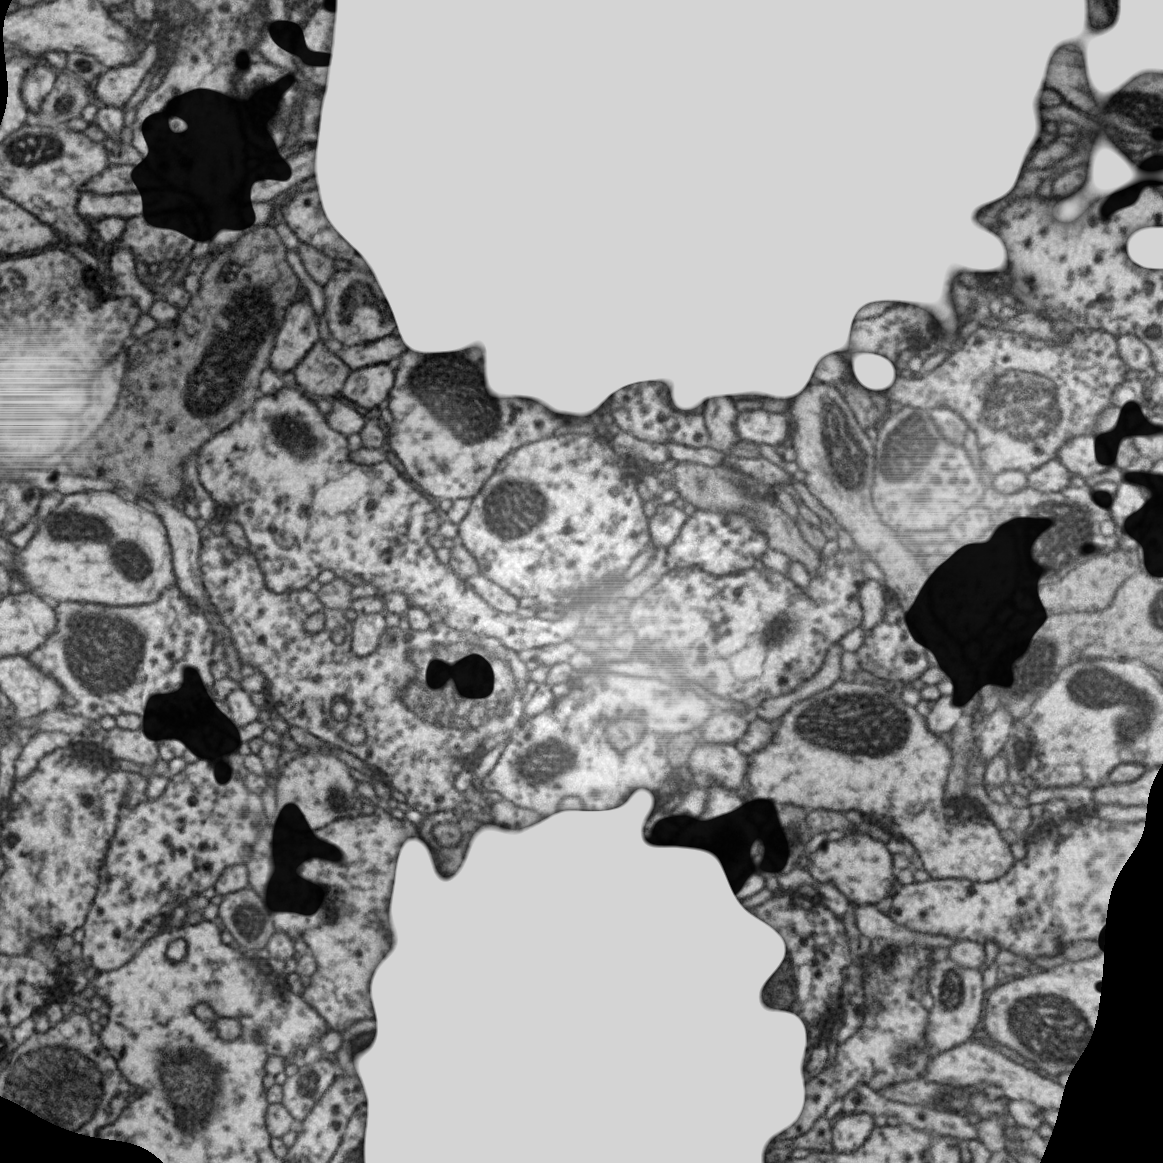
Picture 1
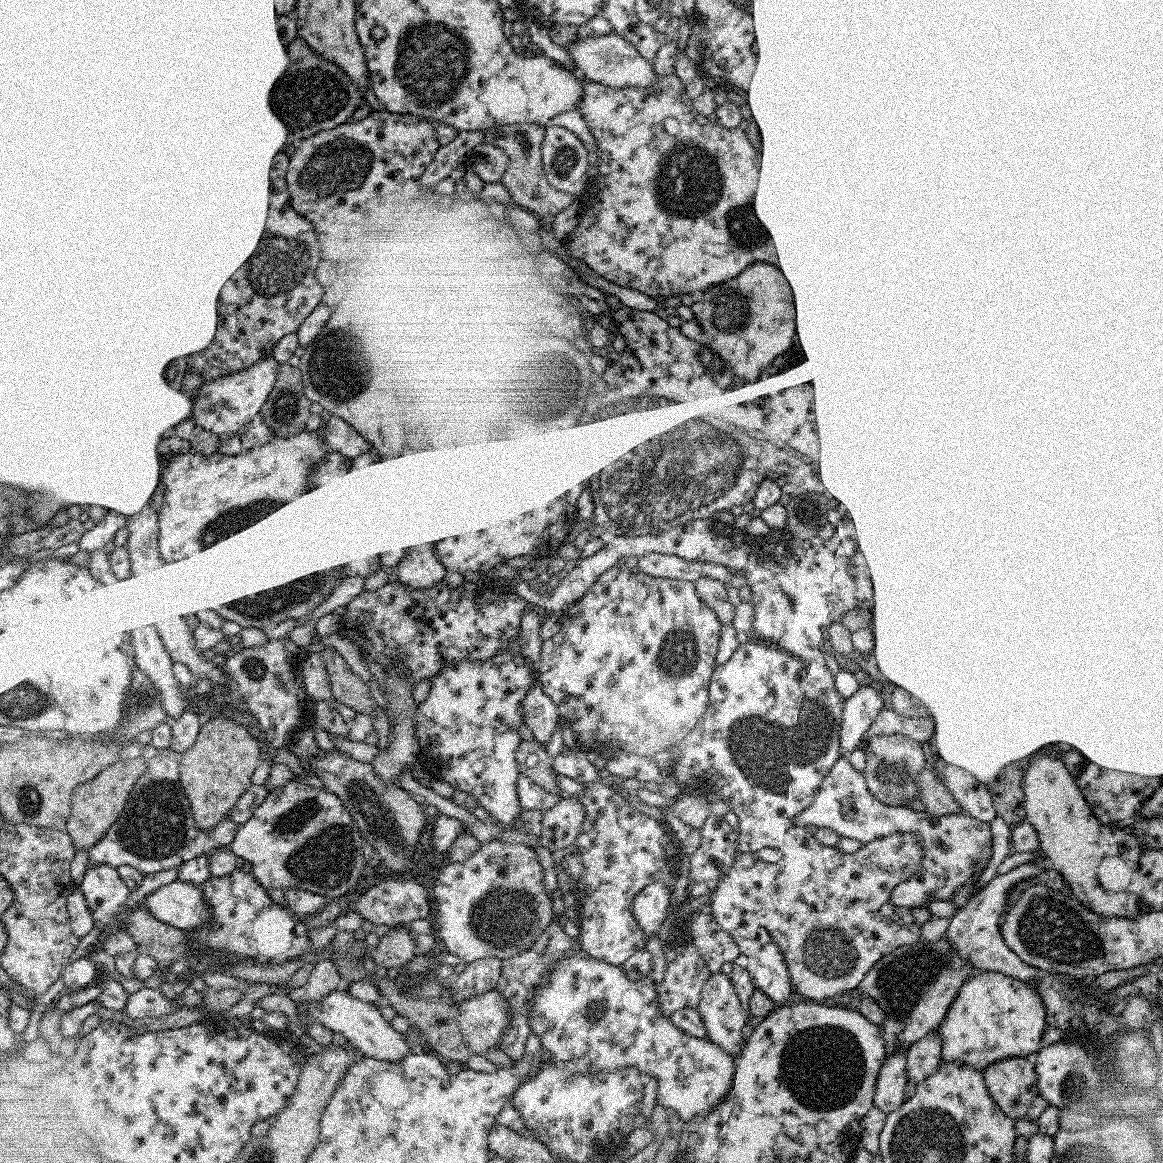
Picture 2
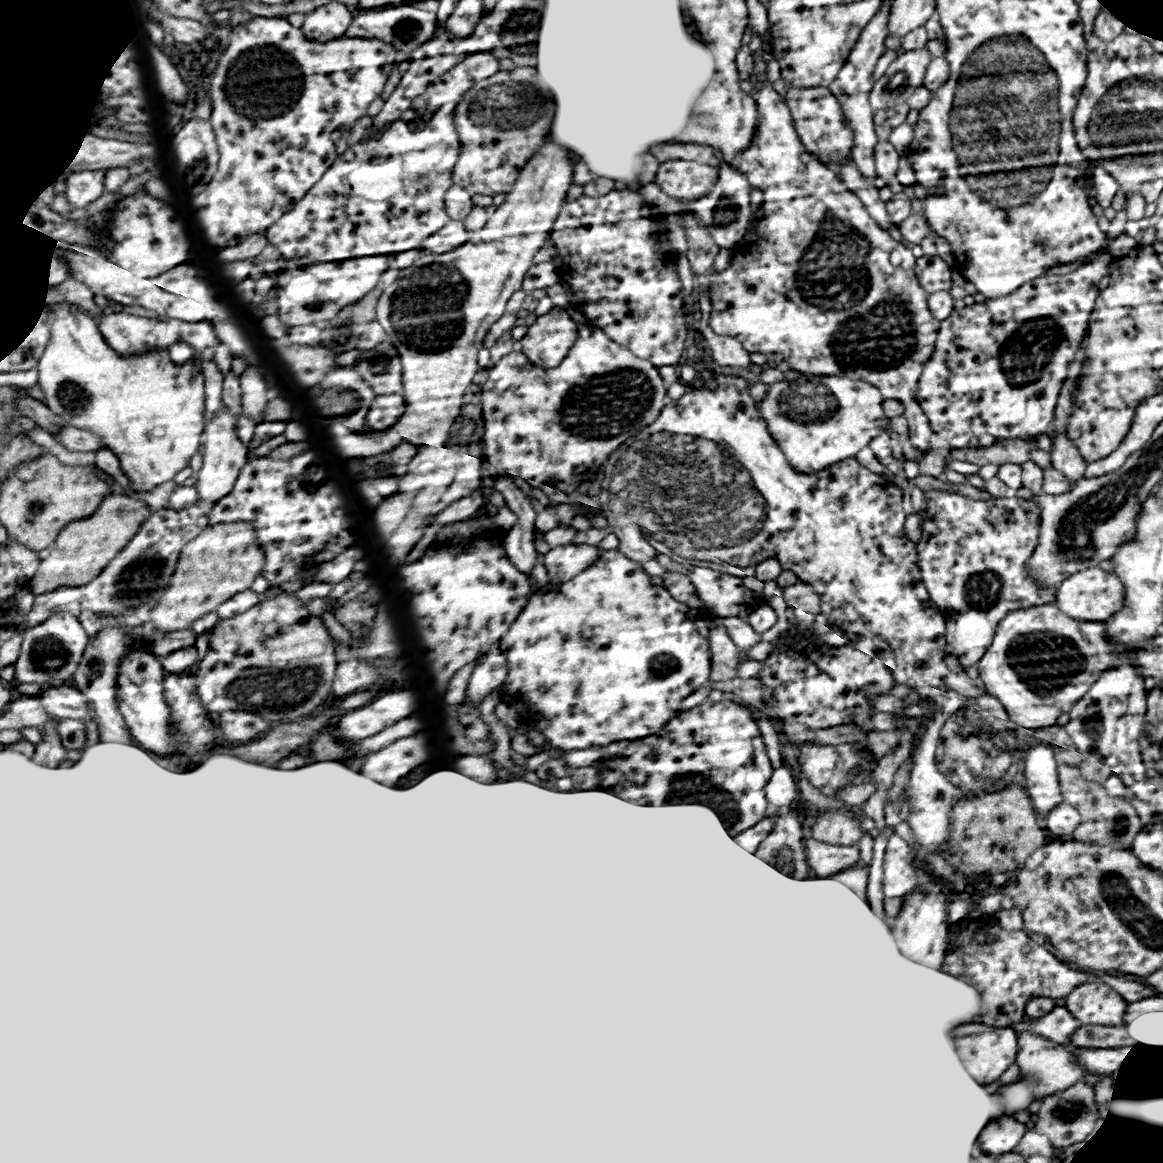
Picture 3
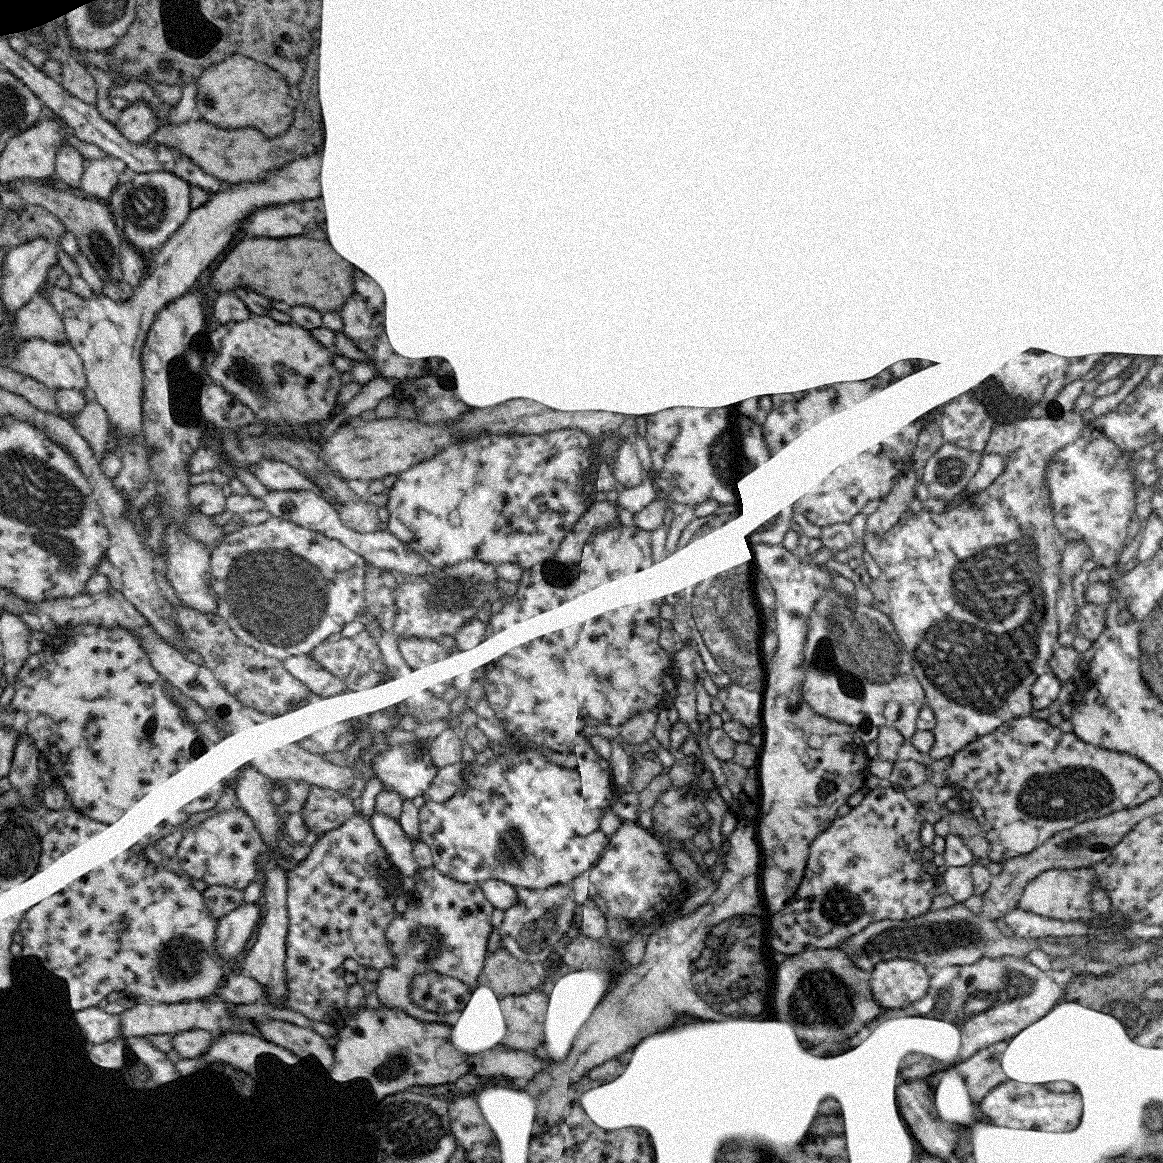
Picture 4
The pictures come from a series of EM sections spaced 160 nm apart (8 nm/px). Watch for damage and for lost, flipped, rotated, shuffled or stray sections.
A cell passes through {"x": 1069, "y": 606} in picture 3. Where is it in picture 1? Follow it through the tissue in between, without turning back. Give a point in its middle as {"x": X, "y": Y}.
{"x": 20, "y": 624}

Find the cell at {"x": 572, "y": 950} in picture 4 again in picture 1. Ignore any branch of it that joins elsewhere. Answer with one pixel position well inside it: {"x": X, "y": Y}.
{"x": 322, "y": 373}

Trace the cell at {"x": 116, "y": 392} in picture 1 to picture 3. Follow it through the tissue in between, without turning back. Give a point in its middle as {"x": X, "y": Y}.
{"x": 1041, "y": 783}

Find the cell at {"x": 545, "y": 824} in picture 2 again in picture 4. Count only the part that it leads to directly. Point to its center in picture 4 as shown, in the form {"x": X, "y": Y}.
{"x": 425, "y": 657}

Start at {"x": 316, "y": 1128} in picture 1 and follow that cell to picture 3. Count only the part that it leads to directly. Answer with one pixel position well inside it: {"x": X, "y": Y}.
{"x": 913, "y": 7}

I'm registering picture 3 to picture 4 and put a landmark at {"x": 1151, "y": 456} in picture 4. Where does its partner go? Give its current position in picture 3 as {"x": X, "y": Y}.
{"x": 845, "y": 70}

